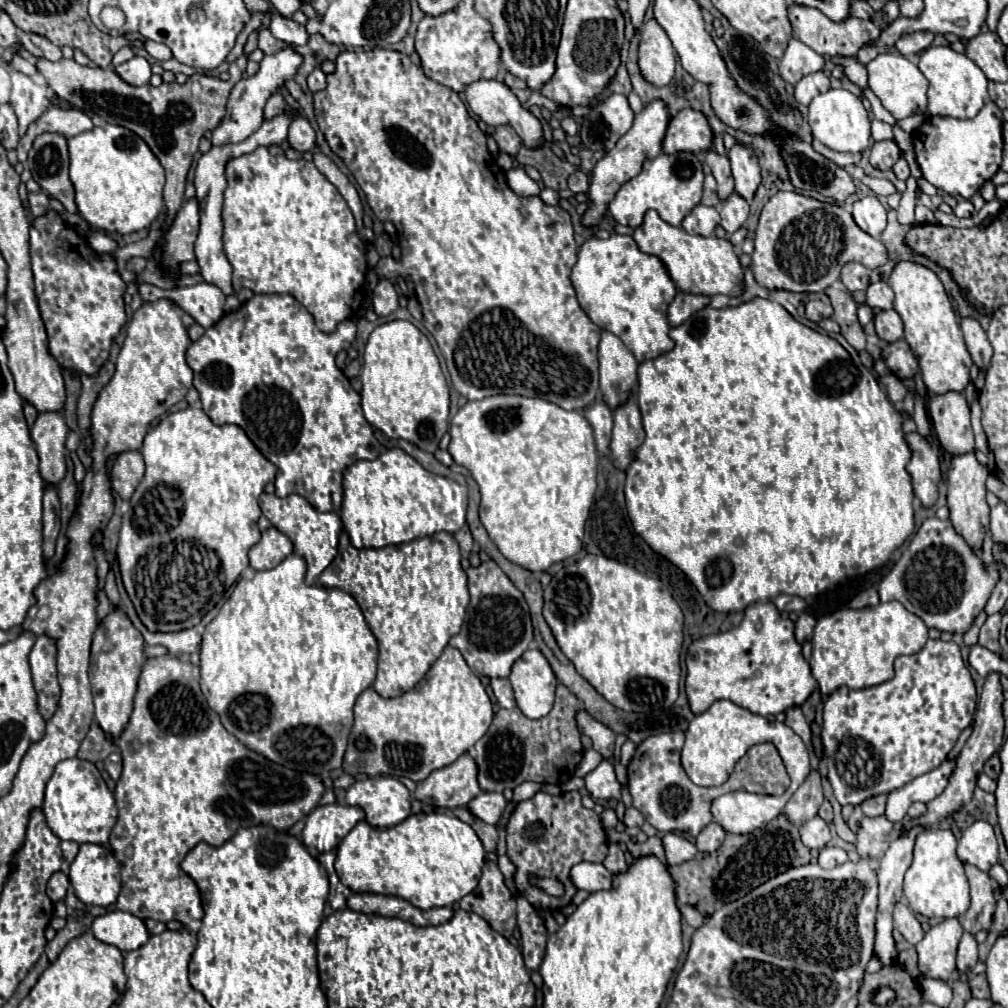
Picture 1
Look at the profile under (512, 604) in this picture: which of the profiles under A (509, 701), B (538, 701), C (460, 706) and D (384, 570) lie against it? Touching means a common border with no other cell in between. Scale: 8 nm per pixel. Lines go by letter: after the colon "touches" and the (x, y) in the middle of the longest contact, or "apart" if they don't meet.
A: touches (500, 677)
B: touches (517, 659)
C: touches (460, 652)
D: touches (465, 608)

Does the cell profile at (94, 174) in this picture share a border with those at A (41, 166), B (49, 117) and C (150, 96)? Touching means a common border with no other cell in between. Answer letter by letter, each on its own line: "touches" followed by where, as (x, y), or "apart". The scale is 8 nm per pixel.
A: touches (69, 176)
B: touches (82, 132)
C: touches (153, 155)

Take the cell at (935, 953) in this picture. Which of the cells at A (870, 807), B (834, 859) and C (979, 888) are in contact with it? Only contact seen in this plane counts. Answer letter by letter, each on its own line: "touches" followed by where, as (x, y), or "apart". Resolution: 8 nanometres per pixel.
A: apart
B: apart
C: touches (961, 924)

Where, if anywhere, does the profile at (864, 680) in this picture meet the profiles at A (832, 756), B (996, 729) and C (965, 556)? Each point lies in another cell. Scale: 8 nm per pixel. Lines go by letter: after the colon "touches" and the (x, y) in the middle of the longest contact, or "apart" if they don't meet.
A: touches (882, 681)
B: apart
C: touches (907, 611)

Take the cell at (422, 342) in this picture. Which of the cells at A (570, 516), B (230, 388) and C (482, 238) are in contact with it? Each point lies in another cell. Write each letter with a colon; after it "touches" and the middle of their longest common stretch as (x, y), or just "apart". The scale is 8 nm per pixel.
A: touches (448, 421)
B: touches (362, 410)
C: touches (447, 380)

